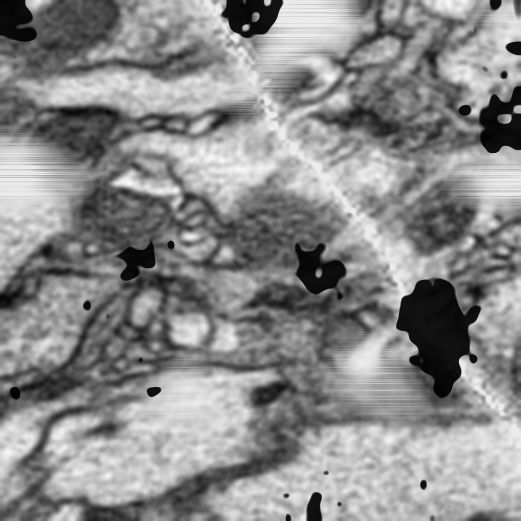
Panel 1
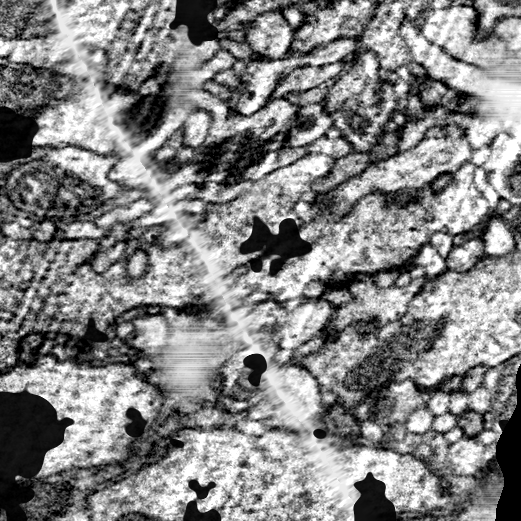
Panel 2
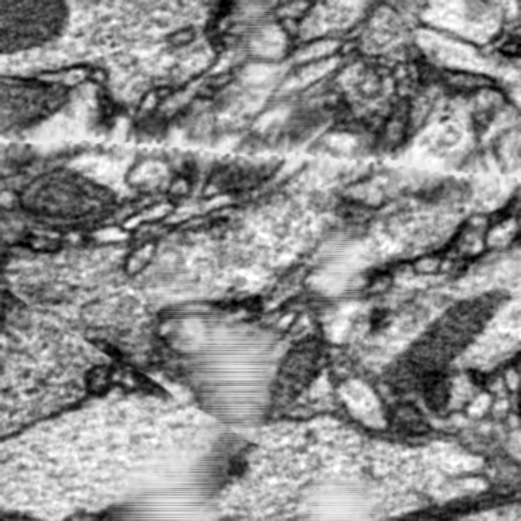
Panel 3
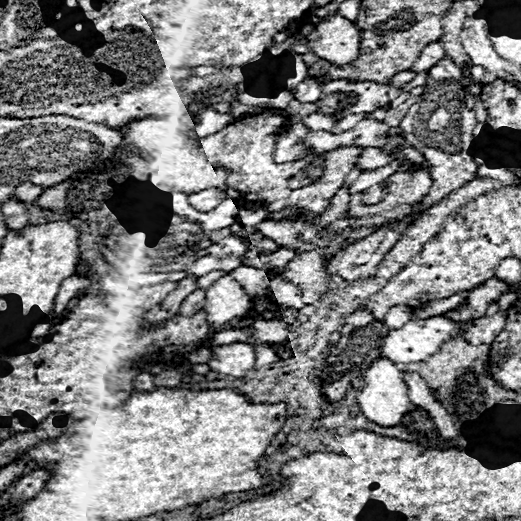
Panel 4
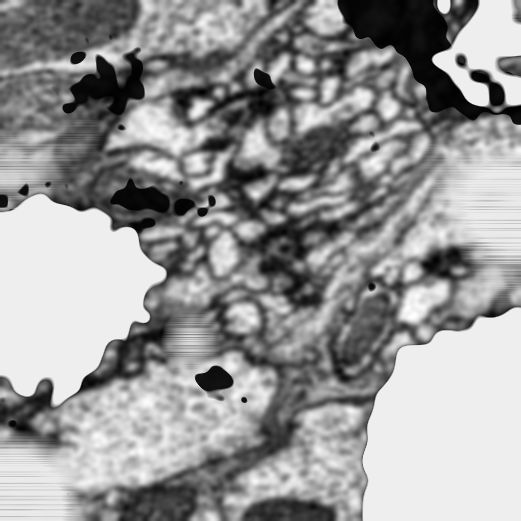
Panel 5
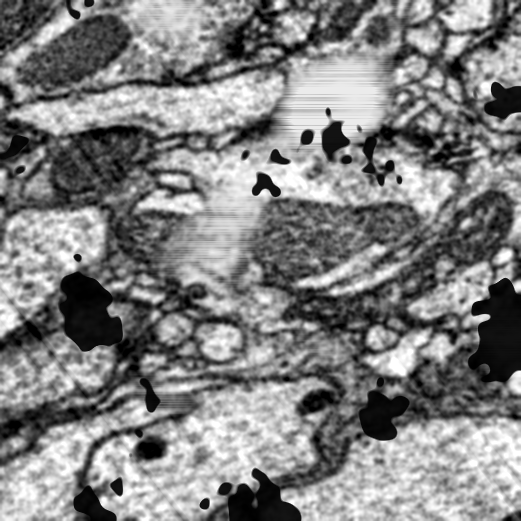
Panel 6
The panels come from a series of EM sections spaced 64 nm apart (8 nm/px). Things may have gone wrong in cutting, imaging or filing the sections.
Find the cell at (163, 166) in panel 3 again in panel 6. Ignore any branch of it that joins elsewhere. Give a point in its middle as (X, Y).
(178, 181)

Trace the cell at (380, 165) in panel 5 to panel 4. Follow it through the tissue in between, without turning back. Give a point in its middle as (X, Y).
(373, 196)

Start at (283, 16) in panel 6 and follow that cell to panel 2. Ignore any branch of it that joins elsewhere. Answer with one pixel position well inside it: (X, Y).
(270, 36)

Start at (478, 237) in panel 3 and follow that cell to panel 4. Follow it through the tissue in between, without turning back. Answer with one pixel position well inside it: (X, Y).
(510, 271)

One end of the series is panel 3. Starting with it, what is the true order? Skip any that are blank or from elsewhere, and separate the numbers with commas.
3, 2, 5, 4, 1, 6

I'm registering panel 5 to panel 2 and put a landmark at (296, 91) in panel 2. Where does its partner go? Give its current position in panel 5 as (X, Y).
(368, 76)

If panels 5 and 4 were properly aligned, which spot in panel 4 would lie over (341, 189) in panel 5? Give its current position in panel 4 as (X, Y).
(337, 222)

